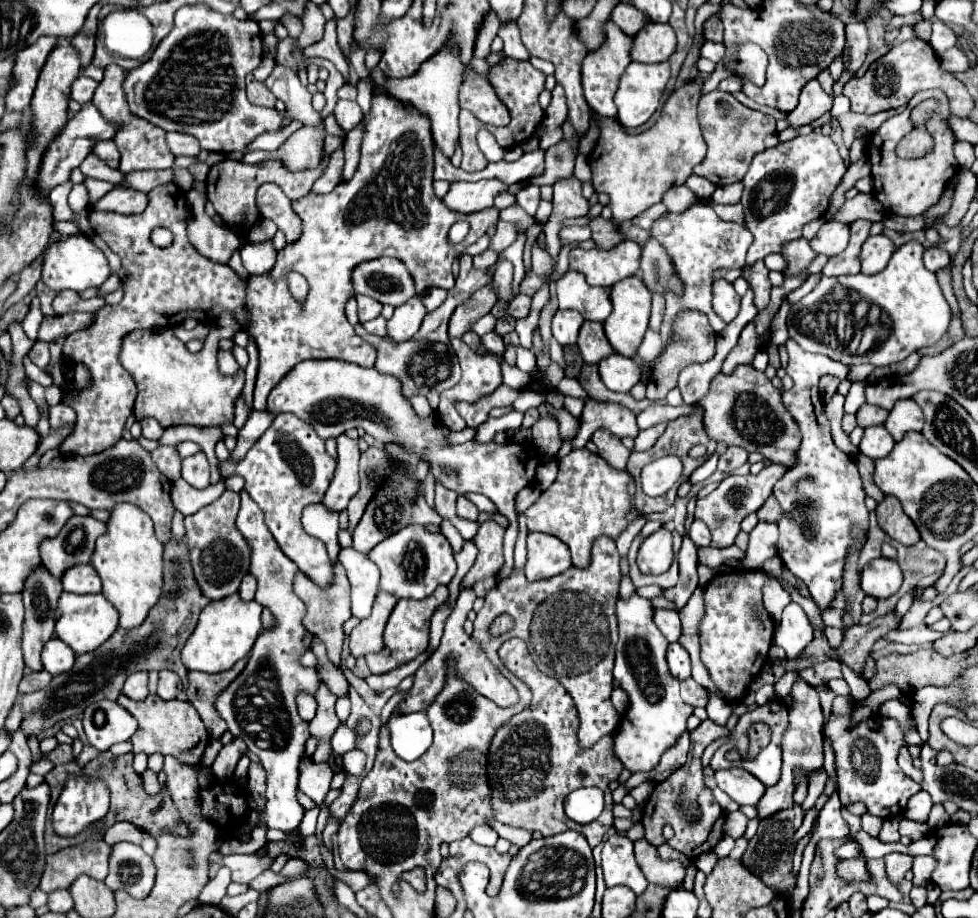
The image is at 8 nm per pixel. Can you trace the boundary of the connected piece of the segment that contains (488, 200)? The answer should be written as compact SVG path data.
M455 181L451 183L447 195L443 197L443 203L457 211L457 213L475 213L481 209L487 209L493 205L493 197L507 189L507 185L501 185L501 181Z

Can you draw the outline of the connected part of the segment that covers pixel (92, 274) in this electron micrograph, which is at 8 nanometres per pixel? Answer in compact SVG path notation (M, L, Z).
M71 235L71 237L61 237L59 241L51 243L43 255L43 271L41 271L41 281L53 289L53 291L85 291L89 287L99 287L103 281L109 277L109 265L107 257L103 251L87 237L87 235Z

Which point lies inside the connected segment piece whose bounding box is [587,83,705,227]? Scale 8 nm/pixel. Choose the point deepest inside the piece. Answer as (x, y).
(647, 164)

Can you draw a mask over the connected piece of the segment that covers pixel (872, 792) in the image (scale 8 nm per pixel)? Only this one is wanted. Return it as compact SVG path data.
M831 715L823 729L823 735L831 739L835 749L841 803L845 807L863 803L869 815L877 815L881 819L901 815L907 807L909 797L915 795L921 787L897 765L897 751L901 745L905 745L899 723L887 717L869 717L869 721L863 721L853 731L849 731L849 727L849 717Z

